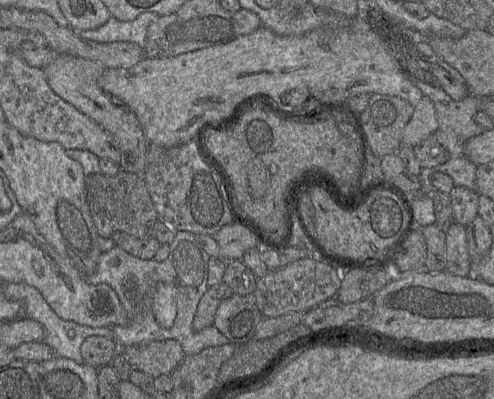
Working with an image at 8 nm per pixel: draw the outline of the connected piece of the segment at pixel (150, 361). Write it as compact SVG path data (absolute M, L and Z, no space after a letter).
M173 339L119 348L119 352L133 369L139 369L152 377L172 373L185 359L182 346Z

